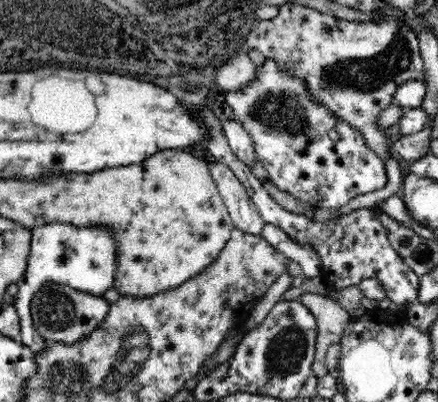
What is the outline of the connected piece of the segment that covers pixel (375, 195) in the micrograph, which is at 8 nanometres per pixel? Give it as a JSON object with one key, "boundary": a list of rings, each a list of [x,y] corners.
{"boundary":[[[391,157],[389,163],[385,165],[387,169],[387,185],[379,191],[373,191],[373,193],[367,193],[367,195],[359,195],[355,197],[353,201],[349,201],[345,207],[341,207],[341,211],[337,213],[337,217],[341,217],[343,213],[351,213],[351,209],[359,209],[359,207],[379,207],[383,205],[383,201],[391,195],[399,195],[401,193],[401,187],[403,187],[403,175],[401,175],[401,167],[399,163]]]}

